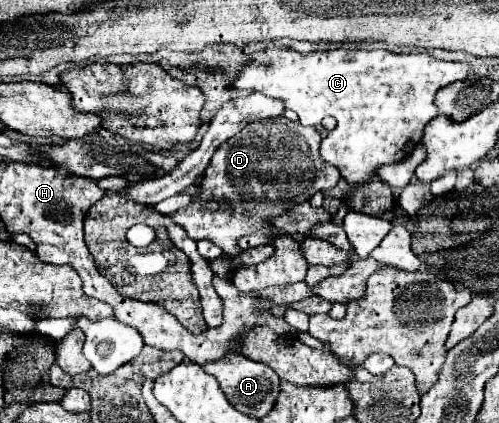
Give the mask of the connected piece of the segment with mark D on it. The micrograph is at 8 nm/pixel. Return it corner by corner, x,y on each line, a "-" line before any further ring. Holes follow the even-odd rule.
286,117
264,119
246,125
238,135
224,141
212,155
204,191
200,197
194,197
192,205
172,213
170,217
184,225
186,233
192,239
210,239
226,255
240,253
236,241
242,235
250,235
260,227
268,227
268,217
280,215
282,211
308,201
316,191
330,191
340,181
338,169
320,169
320,133
318,129
304,127
302,123
290,121
-
224,197
230,203
230,211
218,209
208,211
202,203
218,201

